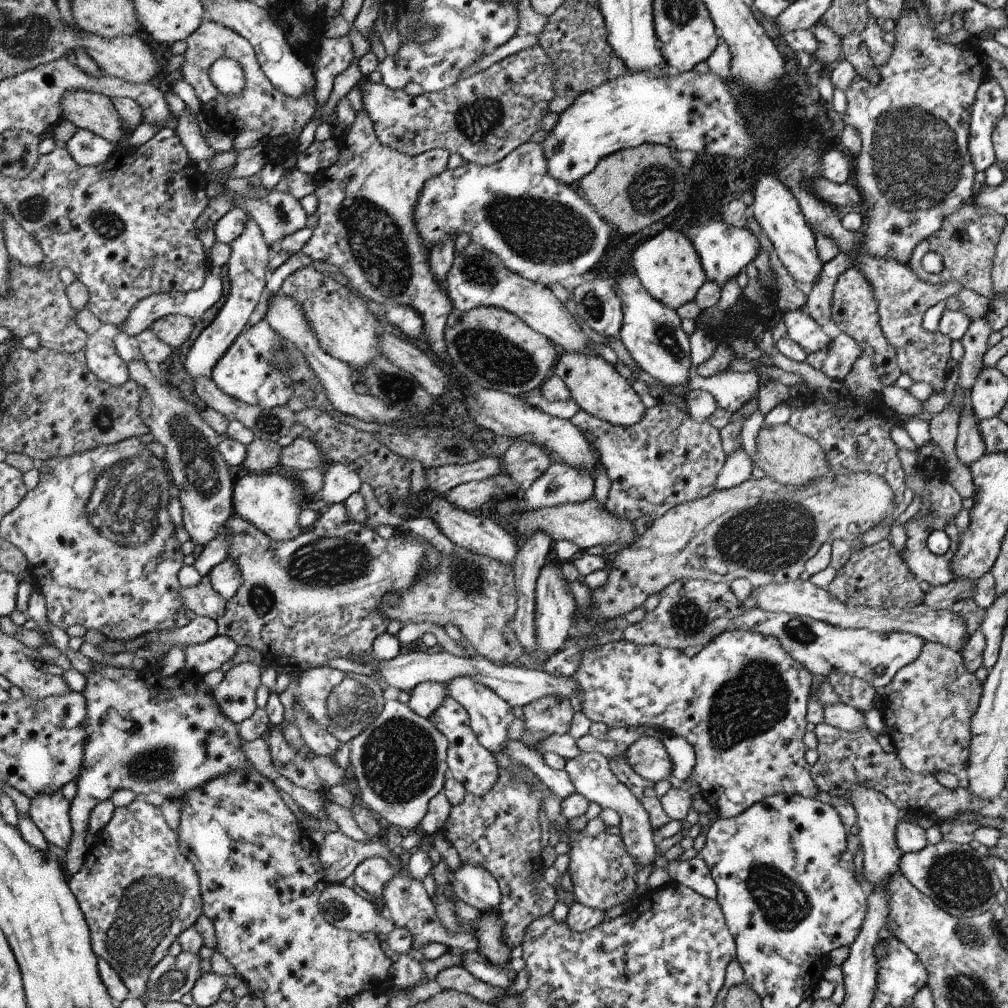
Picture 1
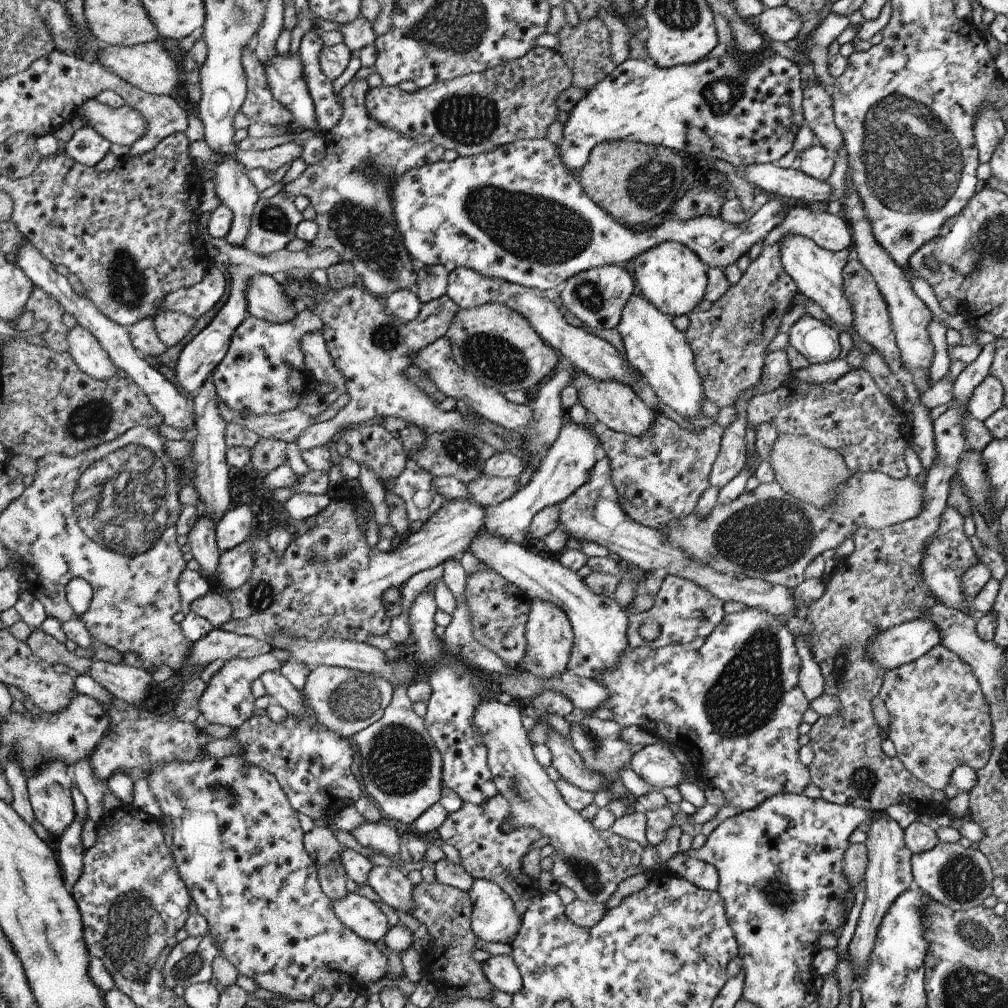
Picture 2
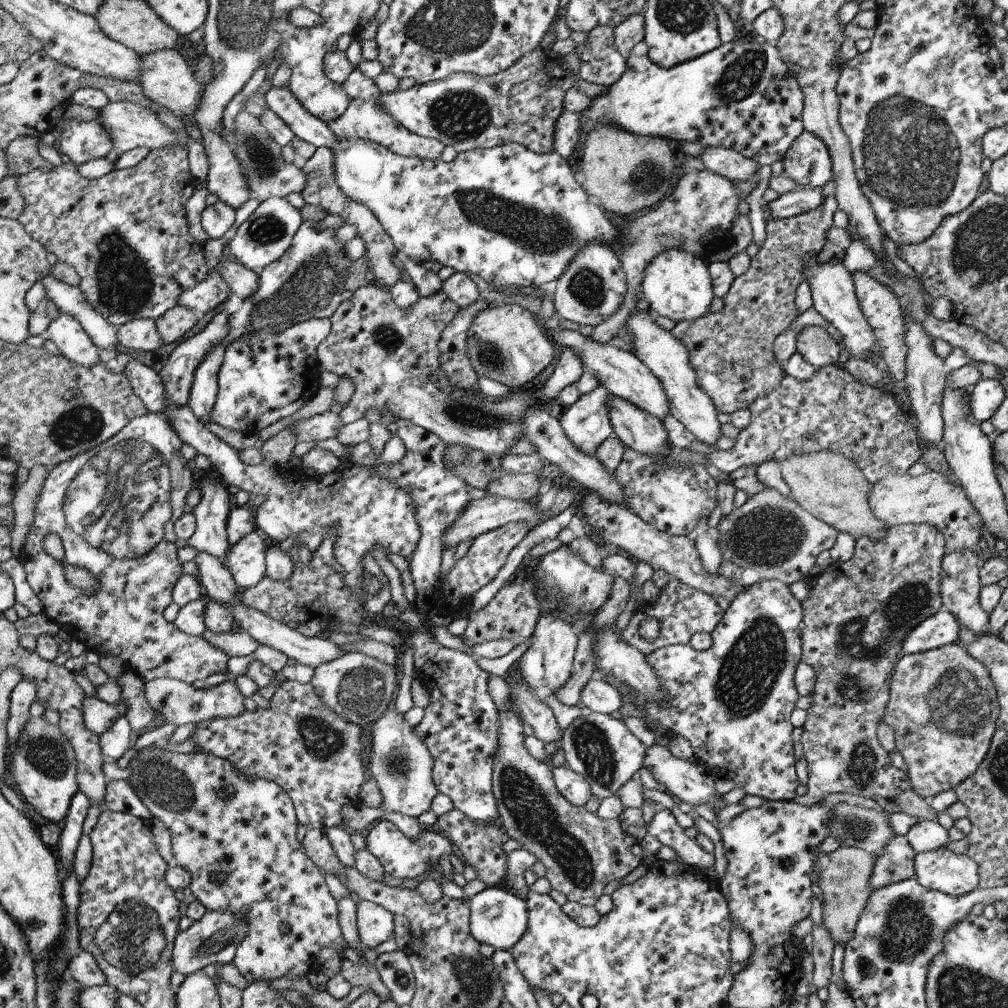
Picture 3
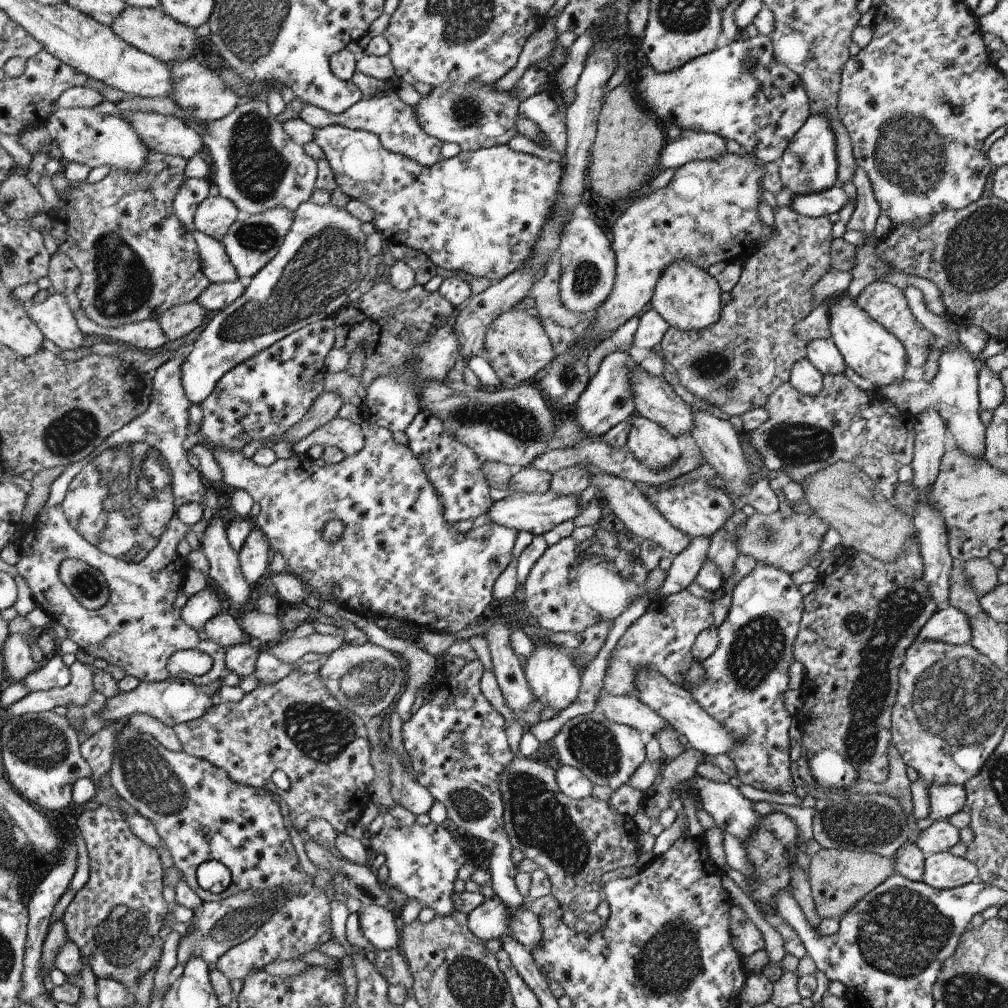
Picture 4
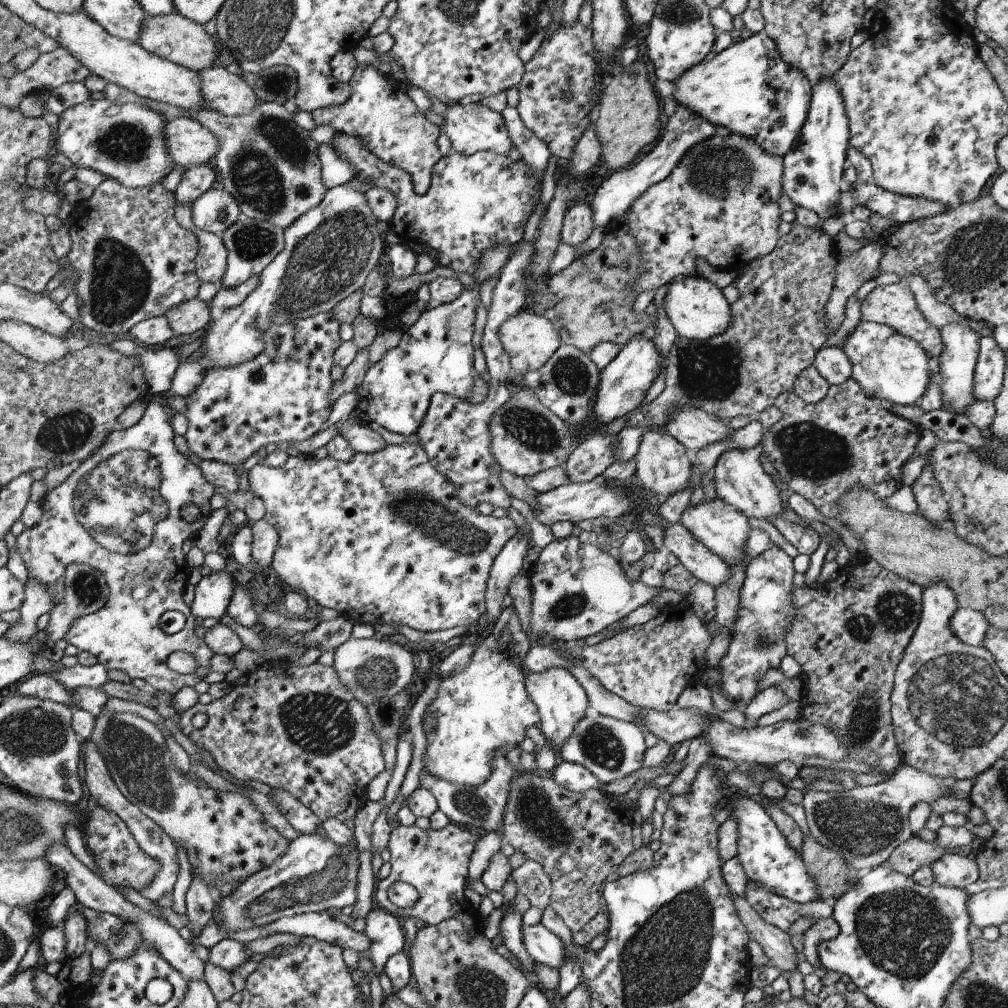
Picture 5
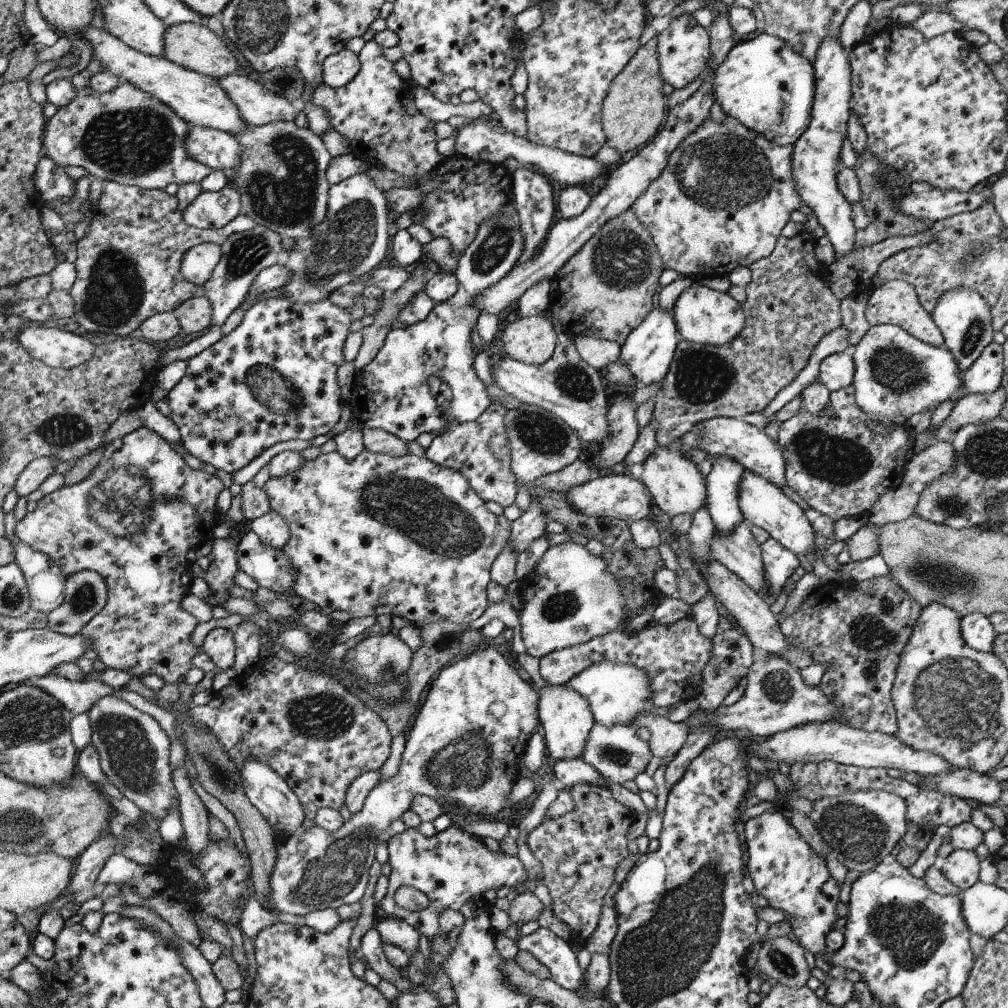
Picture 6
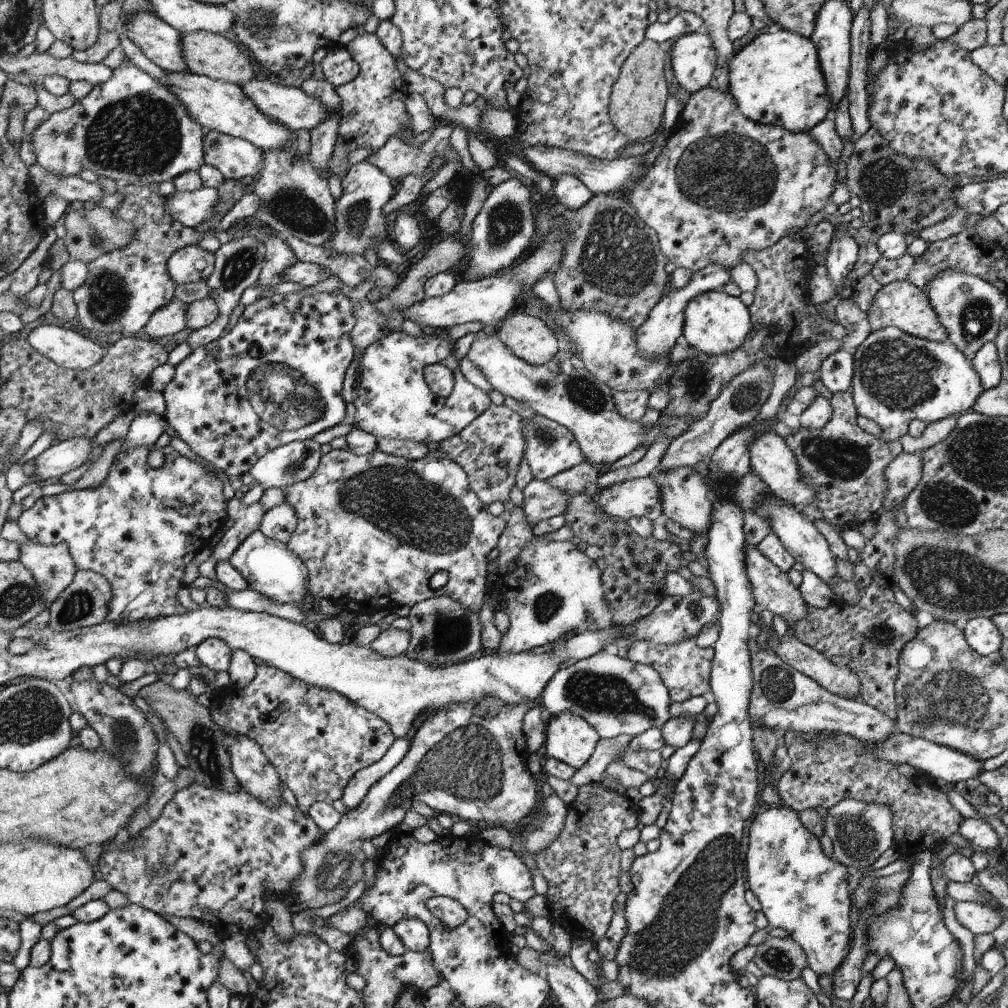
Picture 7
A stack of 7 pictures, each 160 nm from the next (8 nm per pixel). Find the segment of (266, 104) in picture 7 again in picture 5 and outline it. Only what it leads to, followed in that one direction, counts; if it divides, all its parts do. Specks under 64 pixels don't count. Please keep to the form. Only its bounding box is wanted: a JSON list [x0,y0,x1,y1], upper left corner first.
[199,67,260,116]

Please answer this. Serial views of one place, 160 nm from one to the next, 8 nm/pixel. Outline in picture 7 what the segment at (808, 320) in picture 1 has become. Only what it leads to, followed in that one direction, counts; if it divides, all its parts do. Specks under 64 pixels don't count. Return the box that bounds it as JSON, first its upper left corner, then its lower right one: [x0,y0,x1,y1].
[819,349,853,395]

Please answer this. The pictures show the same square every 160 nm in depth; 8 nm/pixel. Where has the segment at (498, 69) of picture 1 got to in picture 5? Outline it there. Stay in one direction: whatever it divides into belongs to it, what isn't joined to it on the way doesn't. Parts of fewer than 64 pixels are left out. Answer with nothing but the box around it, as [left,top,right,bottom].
[441,101,514,156]

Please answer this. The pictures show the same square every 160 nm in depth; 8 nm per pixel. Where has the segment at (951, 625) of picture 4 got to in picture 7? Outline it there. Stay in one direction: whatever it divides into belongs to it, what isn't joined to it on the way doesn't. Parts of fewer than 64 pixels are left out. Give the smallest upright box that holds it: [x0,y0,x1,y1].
[963,617,1003,656]

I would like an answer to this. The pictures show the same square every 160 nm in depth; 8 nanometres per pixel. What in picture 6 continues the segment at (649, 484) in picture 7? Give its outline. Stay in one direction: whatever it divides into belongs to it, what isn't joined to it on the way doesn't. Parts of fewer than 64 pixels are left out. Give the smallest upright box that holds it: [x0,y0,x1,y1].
[565,472,654,526]

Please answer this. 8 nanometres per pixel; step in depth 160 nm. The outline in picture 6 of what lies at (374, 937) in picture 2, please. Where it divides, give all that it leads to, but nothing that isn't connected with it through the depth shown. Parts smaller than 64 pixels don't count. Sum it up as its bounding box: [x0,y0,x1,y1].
[374,915,420,953]

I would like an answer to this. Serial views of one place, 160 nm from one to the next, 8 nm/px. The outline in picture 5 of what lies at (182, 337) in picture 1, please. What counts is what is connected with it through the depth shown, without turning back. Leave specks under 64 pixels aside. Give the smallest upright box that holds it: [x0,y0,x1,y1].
[166,296,211,336]

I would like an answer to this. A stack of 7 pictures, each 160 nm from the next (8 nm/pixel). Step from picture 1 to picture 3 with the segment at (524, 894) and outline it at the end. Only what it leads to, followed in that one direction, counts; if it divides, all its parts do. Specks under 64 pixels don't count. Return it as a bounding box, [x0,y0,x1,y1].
[438,809,509,887]

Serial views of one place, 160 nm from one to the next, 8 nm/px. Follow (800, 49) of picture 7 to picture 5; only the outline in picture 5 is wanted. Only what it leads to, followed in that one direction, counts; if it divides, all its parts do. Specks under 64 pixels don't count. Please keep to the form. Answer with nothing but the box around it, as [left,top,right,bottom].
[673,30,813,157]

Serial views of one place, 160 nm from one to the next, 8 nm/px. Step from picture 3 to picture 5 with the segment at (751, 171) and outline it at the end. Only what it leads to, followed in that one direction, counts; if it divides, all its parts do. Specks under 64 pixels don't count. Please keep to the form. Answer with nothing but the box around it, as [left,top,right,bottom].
[590,105,716,227]

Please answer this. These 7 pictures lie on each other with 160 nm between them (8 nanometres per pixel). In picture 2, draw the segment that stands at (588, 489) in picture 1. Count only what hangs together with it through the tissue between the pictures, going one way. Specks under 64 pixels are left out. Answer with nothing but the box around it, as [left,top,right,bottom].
[484,413,602,543]

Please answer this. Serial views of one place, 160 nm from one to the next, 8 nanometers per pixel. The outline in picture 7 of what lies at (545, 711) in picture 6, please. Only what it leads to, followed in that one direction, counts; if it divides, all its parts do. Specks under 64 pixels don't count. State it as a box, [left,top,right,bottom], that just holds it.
[544,711,600,770]

